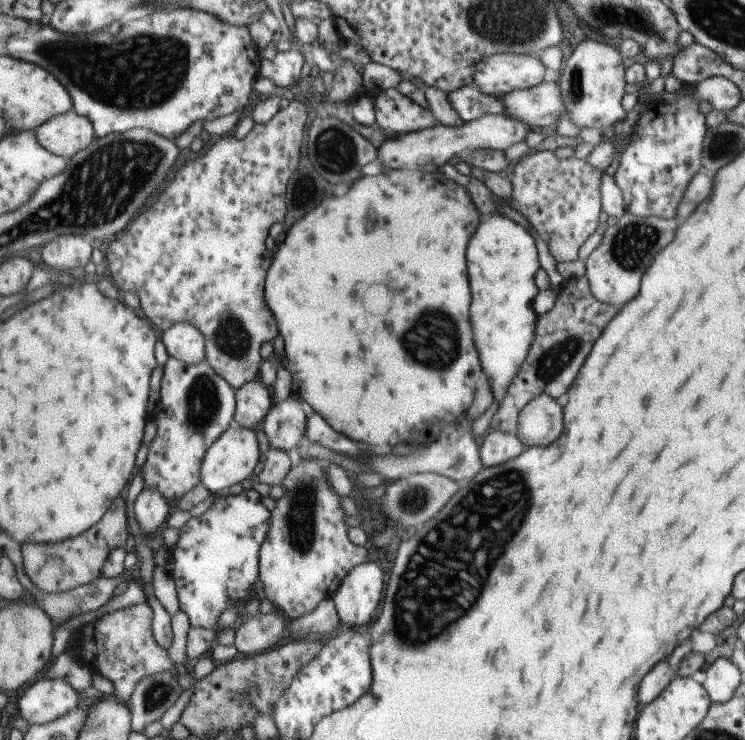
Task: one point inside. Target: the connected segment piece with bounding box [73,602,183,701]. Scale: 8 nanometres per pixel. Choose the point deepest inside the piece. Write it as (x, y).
(121, 645)

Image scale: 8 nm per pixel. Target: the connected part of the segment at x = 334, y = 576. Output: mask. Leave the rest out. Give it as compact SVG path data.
M303 460L300 466L291 469L283 484L283 487L288 488L287 494L275 502L270 534L260 553L259 580L265 596L272 602L275 610L281 610L289 622L313 612L321 604L321 600L333 597L354 568L368 562L367 548L359 548L359 545L349 546L352 541L349 535L350 527L345 524L340 496L331 490L327 482L325 464L319 460Z

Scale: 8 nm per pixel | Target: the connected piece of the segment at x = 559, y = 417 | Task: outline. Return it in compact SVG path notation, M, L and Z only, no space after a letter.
M543 393L522 410L517 435L527 448L549 446L563 434L563 430L563 408L553 396Z

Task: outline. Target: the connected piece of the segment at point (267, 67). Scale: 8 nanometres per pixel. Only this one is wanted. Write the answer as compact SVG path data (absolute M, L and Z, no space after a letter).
M298 46L288 51L277 52L275 58L262 58L259 66L259 76L267 78L275 86L283 88L291 87L301 76L303 68L306 67L307 60L299 52Z

